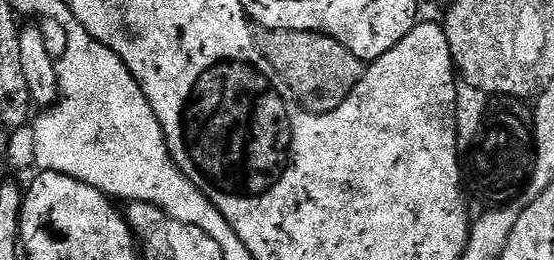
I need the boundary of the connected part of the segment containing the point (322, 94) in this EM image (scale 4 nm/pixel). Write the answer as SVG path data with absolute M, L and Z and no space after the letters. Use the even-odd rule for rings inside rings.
M262 30L257 33L256 43L269 71L274 71L286 83L285 91L307 112L321 114L336 110L364 75L364 61L322 32Z

